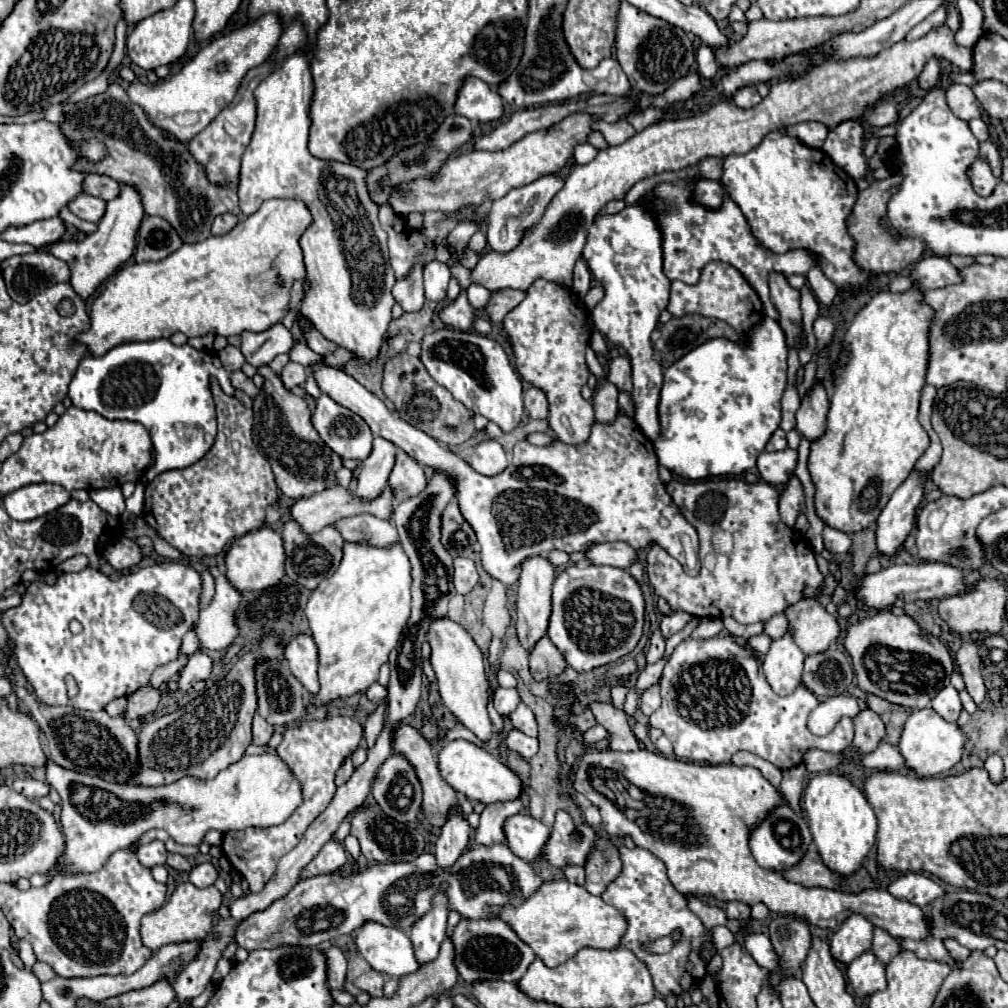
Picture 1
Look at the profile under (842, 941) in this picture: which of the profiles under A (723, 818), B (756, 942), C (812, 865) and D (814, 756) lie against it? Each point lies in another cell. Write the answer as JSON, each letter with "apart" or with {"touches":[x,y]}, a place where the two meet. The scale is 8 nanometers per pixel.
{"A":{"touches":[857,914]},"B":"apart","C":"apart","D":"apart"}

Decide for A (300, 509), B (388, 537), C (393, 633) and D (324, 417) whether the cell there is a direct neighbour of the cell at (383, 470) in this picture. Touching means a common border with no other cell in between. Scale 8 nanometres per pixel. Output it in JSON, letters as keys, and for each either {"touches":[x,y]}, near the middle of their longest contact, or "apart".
{"A":{"touches":[369,499]},"B":"apart","C":"apart","D":{"touches":[370,452]}}

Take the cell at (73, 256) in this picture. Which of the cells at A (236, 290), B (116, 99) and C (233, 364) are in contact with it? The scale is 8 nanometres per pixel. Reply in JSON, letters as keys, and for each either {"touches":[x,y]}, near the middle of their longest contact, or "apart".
{"A":{"touches":[114,274]},"B":{"touches":[138,193]},"C":"apart"}

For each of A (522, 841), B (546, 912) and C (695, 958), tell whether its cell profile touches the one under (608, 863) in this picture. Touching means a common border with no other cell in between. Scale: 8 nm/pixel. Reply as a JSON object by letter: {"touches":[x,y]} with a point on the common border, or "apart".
{"A":"apart","B":{"touches":[590,892]},"C":{"touches":[619,873]}}

